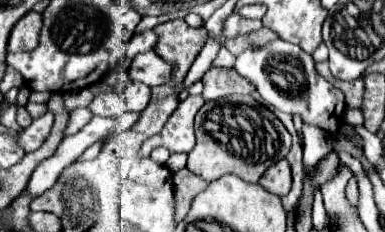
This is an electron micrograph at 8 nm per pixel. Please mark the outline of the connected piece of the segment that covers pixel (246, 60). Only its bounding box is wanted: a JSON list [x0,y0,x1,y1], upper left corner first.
[233,39,345,133]

